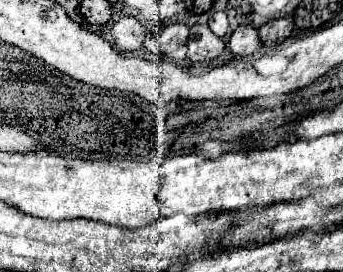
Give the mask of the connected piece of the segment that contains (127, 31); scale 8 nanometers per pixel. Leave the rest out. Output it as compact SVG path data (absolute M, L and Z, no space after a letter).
M125 16L125 18L119 18L113 28L111 28L113 36L115 36L115 42L121 50L125 52L135 52L135 50L141 50L143 48L143 42L145 42L145 28L143 24L133 18L133 16Z

